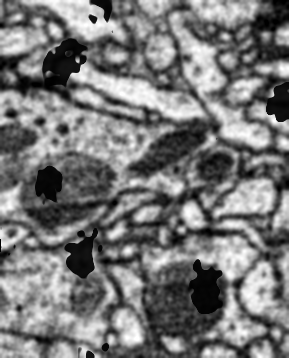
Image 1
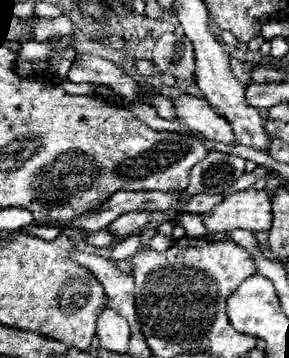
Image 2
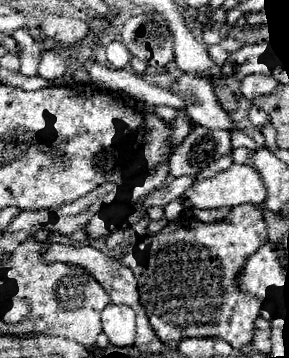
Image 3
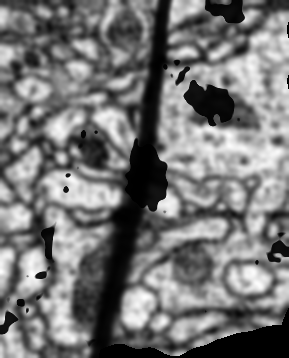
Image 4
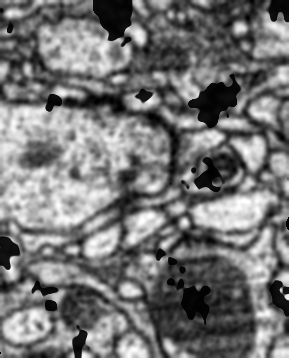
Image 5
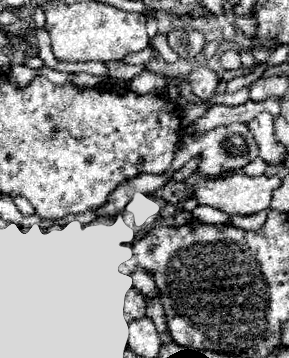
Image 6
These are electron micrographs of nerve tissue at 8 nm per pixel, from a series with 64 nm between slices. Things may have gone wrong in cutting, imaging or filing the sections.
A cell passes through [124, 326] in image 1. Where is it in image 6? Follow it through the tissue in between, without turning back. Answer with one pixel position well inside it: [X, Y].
[143, 337]

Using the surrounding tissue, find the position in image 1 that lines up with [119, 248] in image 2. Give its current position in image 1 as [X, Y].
[126, 250]

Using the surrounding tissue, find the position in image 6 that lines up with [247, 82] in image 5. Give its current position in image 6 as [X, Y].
[255, 62]

